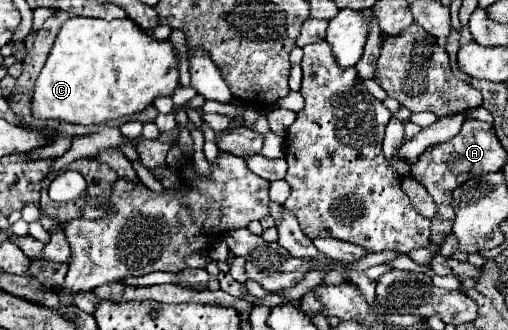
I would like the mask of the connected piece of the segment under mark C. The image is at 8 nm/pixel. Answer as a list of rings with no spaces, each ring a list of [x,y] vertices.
[[[73,16],[59,28],[49,58],[35,82],[31,112],[35,118],[63,120],[71,124],[103,124],[119,116],[129,116],[147,108],[157,96],[171,96],[179,86],[177,58],[171,42],[157,42],[143,34],[129,18],[103,20]]]

